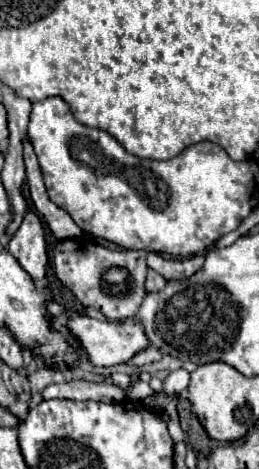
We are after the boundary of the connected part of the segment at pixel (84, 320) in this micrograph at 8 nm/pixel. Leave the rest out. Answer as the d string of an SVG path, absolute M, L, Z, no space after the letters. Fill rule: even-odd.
M74 315L68 321L68 329L80 339L82 347L86 349L90 361L100 367L110 367L118 363L130 361L136 353L146 349L150 345L150 339L146 337L140 323L112 323L112 321L98 321L86 315Z

